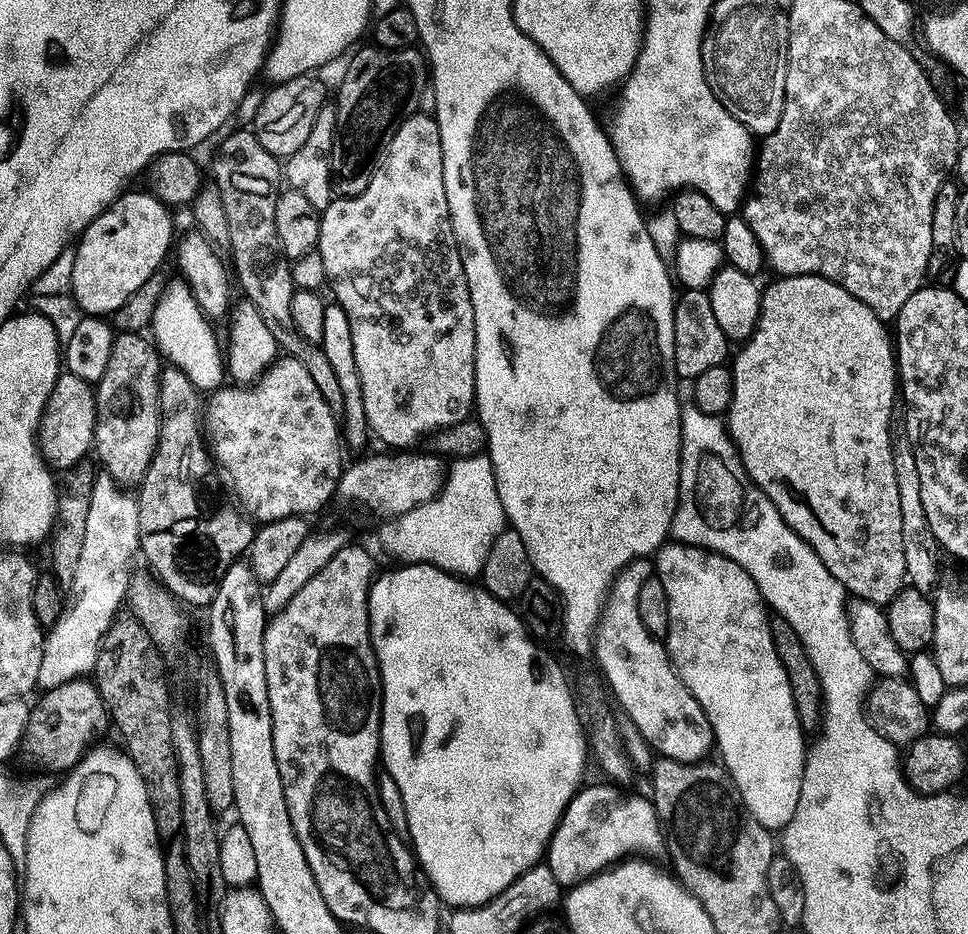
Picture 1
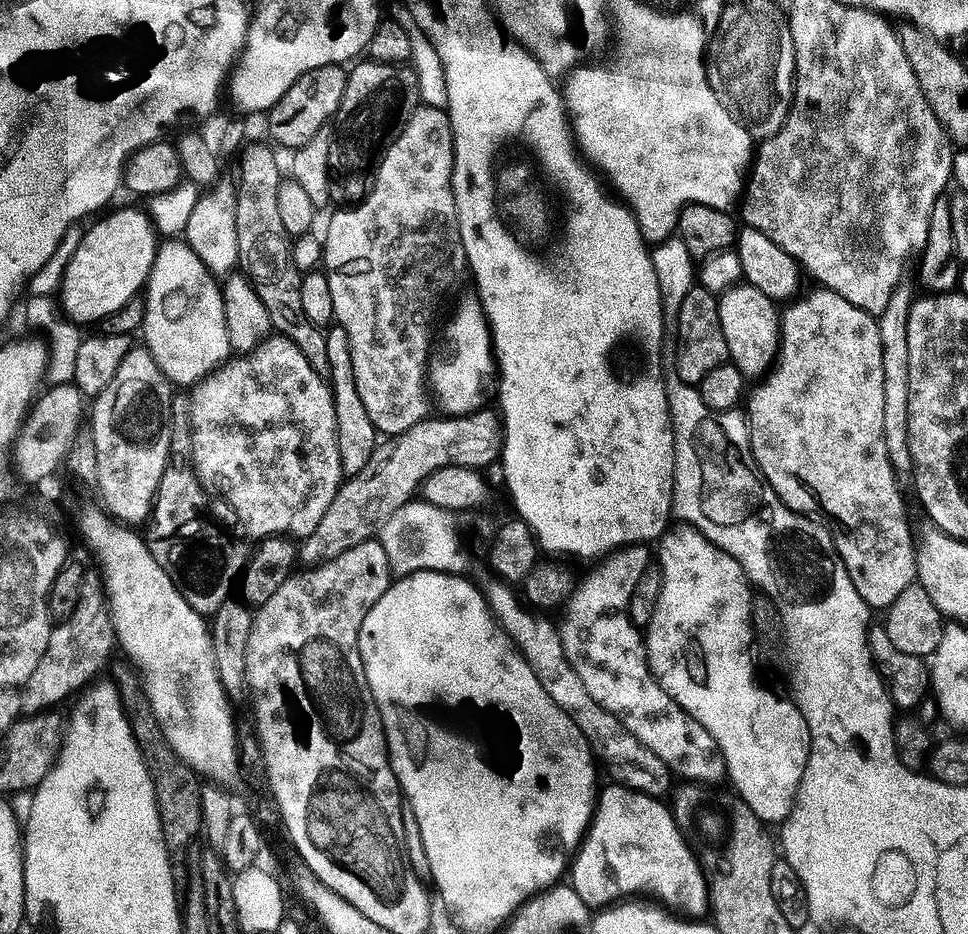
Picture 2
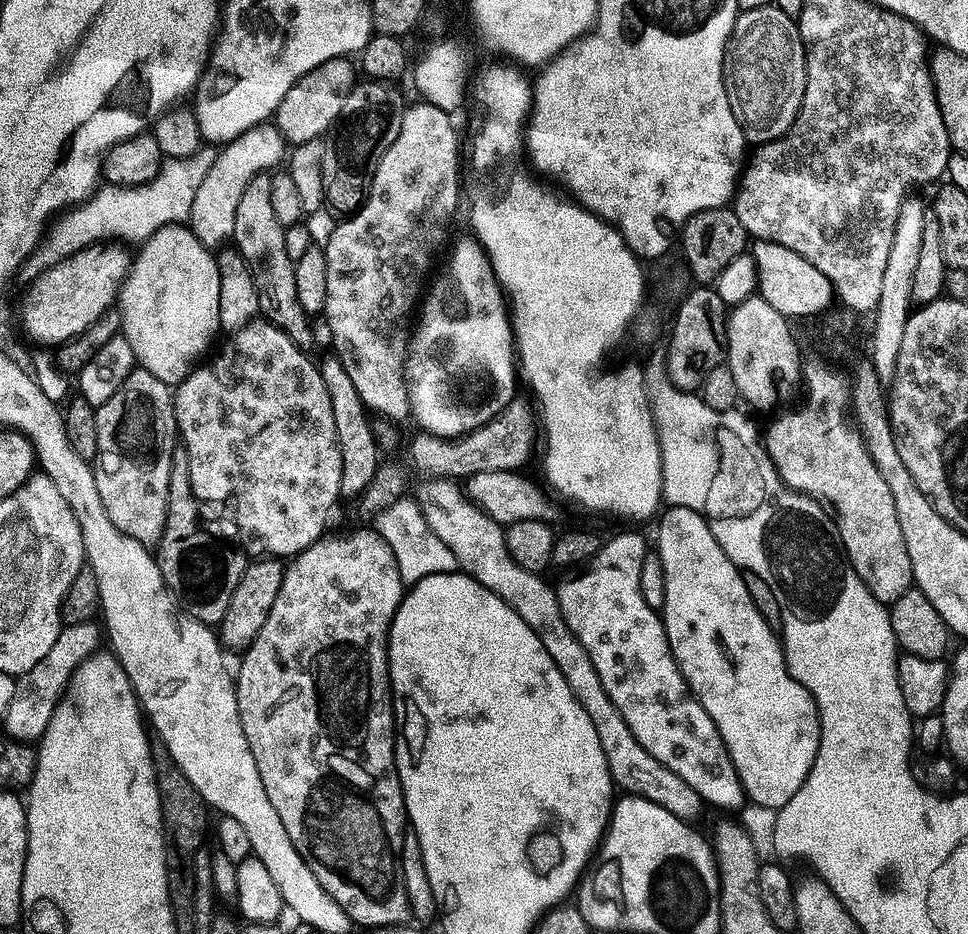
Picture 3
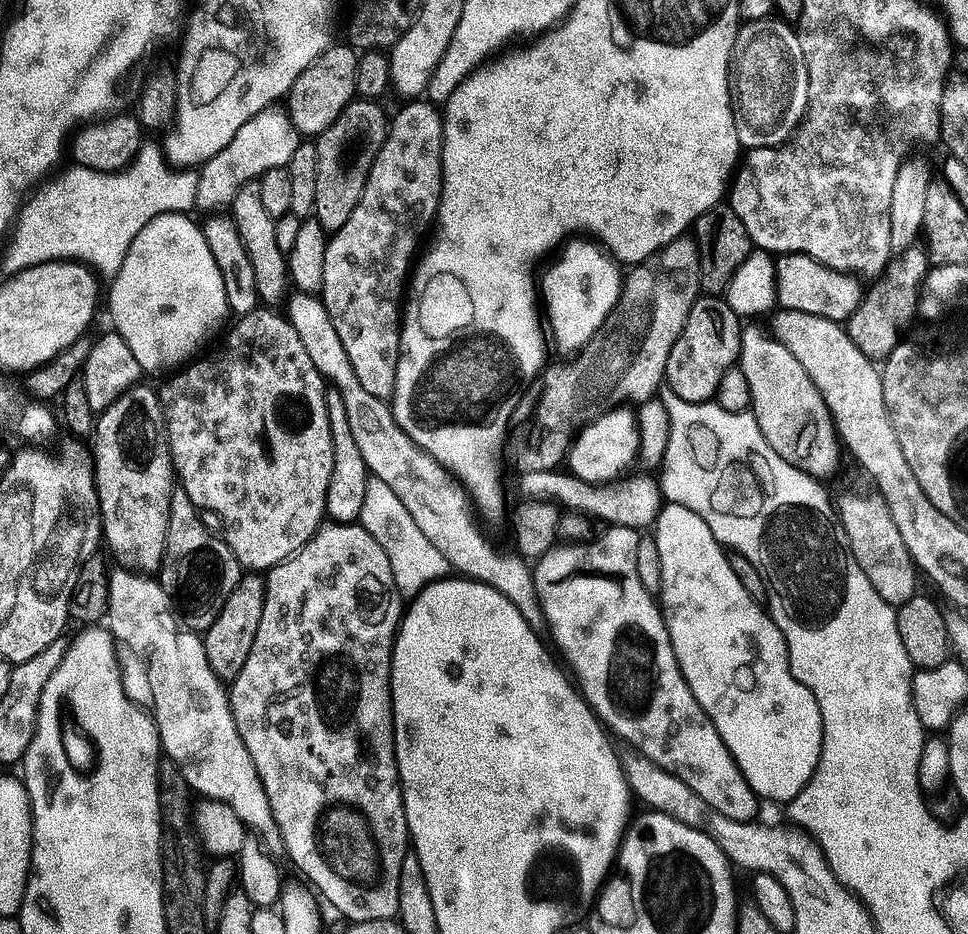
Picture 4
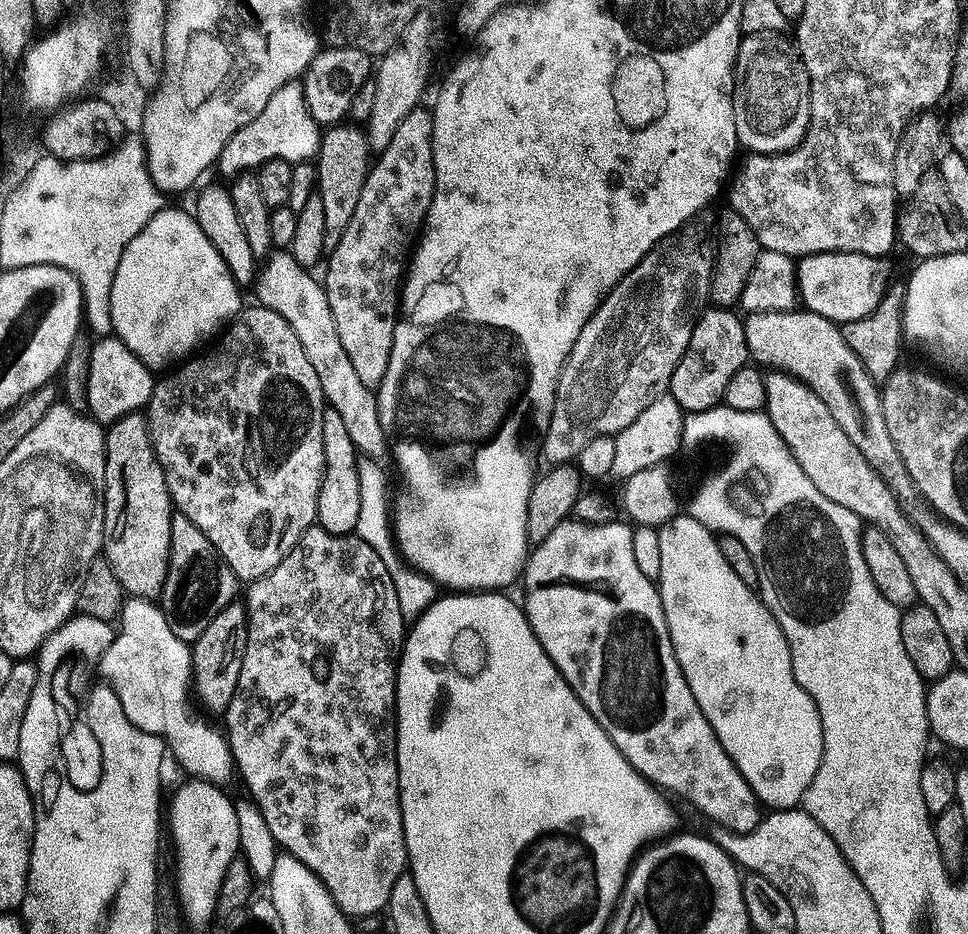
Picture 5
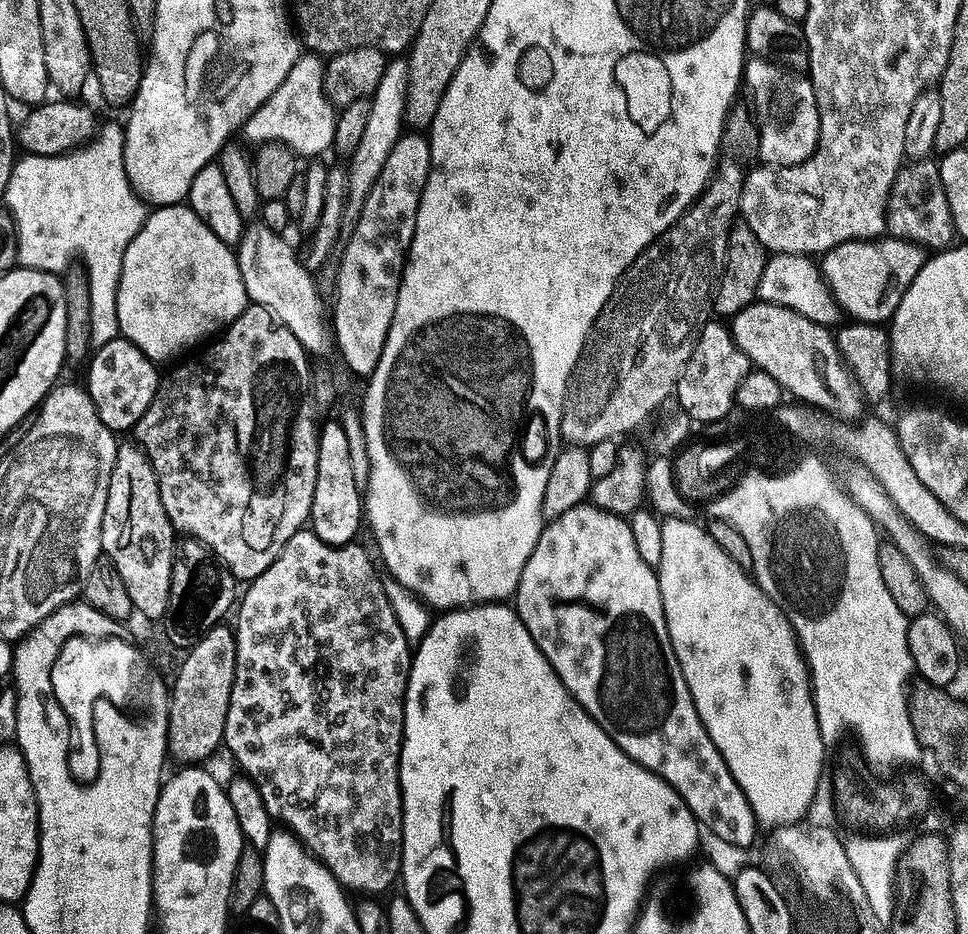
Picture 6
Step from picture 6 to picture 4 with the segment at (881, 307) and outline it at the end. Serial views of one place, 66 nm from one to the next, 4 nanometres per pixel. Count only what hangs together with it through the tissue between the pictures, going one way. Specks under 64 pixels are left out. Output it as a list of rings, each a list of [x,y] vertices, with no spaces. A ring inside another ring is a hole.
[[[780,256],[776,260],[776,298],[786,312],[814,314],[837,322],[847,322],[860,308],[861,281],[847,272],[835,272],[809,256]]]

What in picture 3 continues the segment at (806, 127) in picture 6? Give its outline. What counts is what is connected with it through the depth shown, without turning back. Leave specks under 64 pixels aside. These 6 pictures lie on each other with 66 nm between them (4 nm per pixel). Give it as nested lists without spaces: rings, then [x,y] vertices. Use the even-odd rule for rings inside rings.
[[[775,6],[741,11],[724,52],[724,89],[749,145],[769,144],[791,130],[804,105],[807,73],[797,21]]]

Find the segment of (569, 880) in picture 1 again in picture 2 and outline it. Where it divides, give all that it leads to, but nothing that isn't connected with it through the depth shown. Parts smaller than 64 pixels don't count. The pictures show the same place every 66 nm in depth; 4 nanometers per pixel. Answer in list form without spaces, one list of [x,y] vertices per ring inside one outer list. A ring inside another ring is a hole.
[[[613,783],[611,787],[599,793],[592,825],[571,861],[573,890],[591,910],[635,897],[635,892],[649,892],[653,901],[681,918],[707,917],[708,881],[692,845],[680,832],[671,807],[663,799],[635,792],[623,784]]]

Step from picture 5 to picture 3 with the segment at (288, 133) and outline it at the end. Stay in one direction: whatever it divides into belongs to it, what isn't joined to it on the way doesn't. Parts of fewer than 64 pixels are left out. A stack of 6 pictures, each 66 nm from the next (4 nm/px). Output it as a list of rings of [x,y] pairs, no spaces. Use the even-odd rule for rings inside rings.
[[[271,123],[262,124],[259,128],[251,128],[246,134],[219,149],[217,162],[210,169],[198,194],[195,195],[190,227],[208,249],[220,250],[229,243],[234,234],[234,218],[238,214],[238,205],[242,202],[242,194],[246,194],[246,186],[255,176],[271,173],[285,163],[286,141],[283,134]]]

